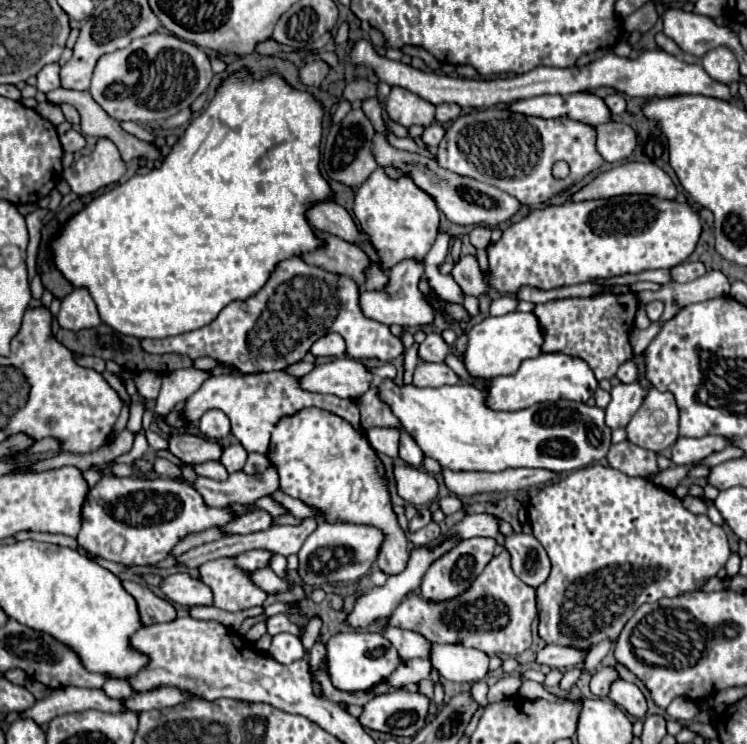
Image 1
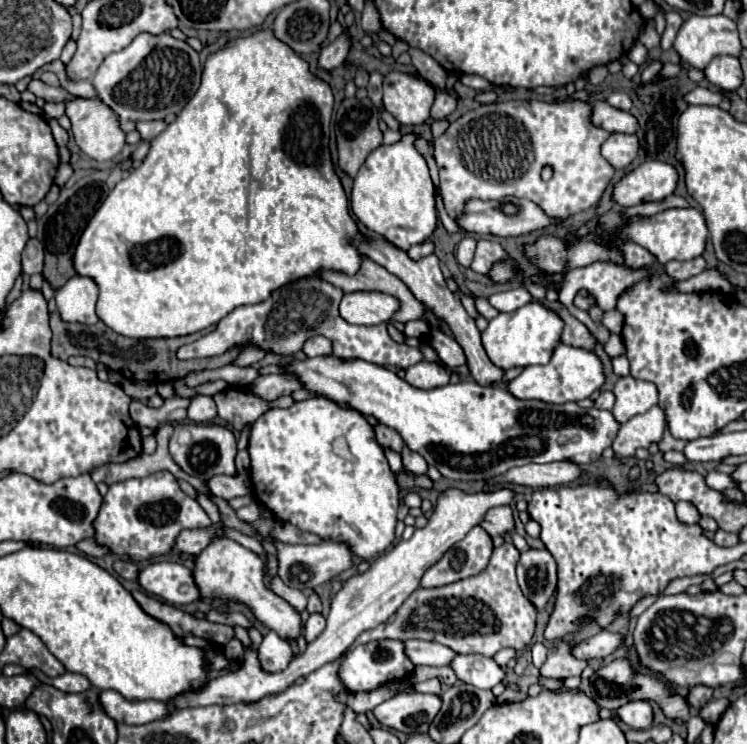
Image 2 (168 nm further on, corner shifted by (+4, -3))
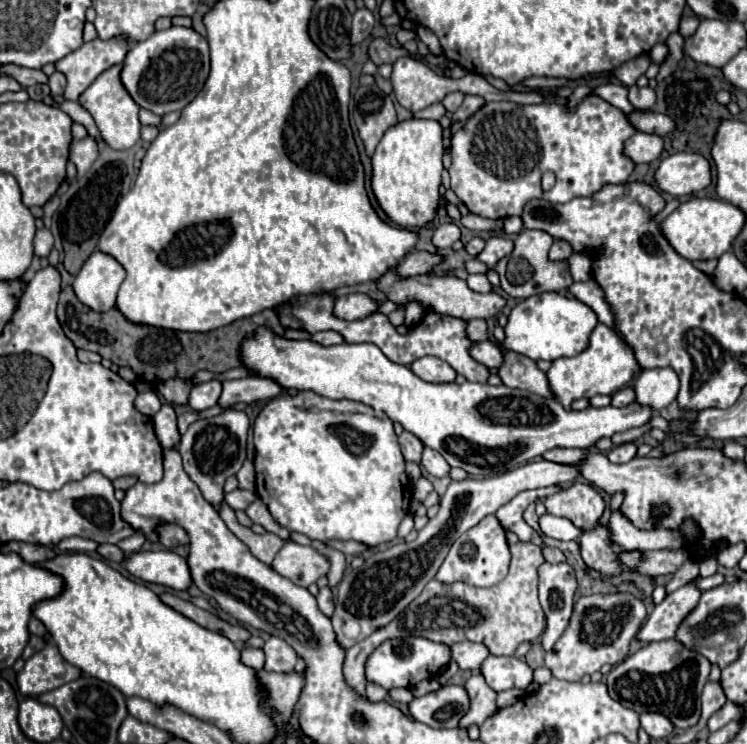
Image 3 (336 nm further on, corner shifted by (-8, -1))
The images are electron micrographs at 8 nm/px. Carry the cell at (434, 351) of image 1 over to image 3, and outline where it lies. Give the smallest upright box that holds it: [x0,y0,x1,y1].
[472,341,504,369]

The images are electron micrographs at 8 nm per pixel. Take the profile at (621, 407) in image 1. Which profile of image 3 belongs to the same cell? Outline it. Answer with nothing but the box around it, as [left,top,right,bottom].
[634,367,680,411]

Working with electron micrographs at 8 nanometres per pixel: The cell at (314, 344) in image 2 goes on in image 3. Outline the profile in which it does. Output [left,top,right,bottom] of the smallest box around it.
[312,331,342,345]

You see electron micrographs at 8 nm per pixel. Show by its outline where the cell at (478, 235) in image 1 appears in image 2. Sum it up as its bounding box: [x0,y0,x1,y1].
[456,235,476,267]

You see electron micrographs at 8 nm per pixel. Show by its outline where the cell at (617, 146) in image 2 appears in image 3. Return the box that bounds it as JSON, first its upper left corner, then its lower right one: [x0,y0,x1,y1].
[624,133,664,163]

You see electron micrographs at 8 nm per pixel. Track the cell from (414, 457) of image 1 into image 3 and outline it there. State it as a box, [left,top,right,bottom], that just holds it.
[420,447,450,477]

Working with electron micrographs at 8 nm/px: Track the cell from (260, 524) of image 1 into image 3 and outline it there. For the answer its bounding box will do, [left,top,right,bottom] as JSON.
[156,523,188,549]

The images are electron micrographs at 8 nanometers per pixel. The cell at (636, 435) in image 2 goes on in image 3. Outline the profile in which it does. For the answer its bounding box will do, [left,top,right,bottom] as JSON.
[608,443,636,463]

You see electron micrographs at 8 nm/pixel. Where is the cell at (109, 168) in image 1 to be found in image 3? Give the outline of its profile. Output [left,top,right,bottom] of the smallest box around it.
[78,63,140,149]

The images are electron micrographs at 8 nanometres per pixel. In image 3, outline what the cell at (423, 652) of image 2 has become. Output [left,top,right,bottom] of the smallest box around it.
[450,641,490,671]

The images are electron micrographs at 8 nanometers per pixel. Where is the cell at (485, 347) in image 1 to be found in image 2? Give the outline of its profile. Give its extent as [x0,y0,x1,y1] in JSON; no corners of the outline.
[482,303,564,369]

